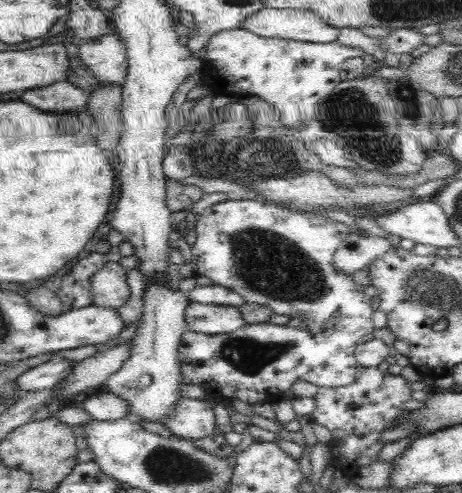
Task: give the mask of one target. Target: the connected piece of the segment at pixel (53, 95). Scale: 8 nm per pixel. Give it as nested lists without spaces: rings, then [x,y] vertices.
[[[66,80],[24,90],[21,101],[40,111],[61,114],[88,109],[88,96],[84,90]]]

